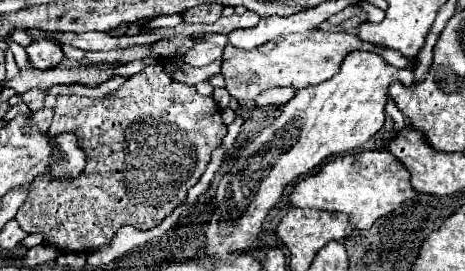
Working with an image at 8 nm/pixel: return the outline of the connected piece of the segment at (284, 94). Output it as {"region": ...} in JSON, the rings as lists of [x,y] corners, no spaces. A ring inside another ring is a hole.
{"region":[[[273,87],[262,92],[256,99],[256,105],[282,105],[287,103],[295,94],[296,89],[290,87]]]}

